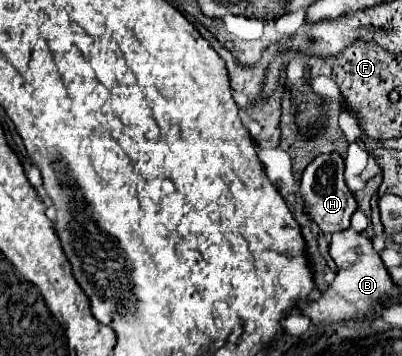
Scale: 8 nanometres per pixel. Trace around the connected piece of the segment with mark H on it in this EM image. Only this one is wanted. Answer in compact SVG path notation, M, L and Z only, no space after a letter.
M320 153L302 173L302 195L306 205L312 205L312 209L308 211L312 215L312 219L318 223L318 227L330 235L334 231L342 231L350 227L350 217L354 215L354 211L358 209L356 197L350 191L350 187L346 185L344 179L344 159L340 153Z

